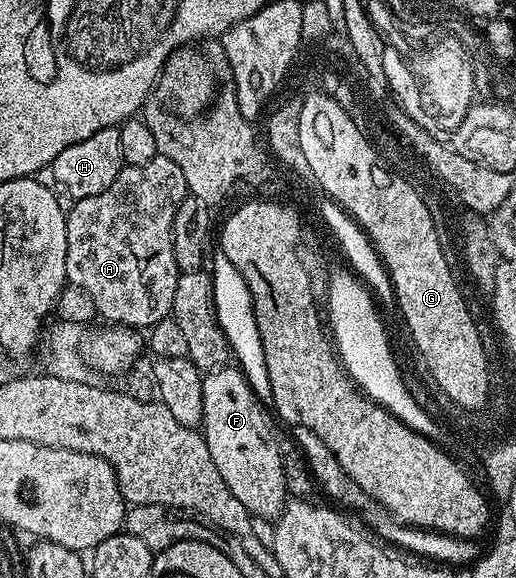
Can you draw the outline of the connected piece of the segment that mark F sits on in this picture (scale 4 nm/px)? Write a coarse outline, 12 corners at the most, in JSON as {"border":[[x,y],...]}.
{"border":[[237,366],[202,381],[204,438],[232,497],[286,508],[264,407]]}

